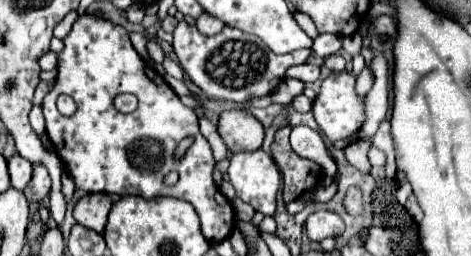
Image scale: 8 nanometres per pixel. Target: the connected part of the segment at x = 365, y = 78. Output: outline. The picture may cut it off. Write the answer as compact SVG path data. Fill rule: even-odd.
M364 69L362 73L360 73L360 77L356 79L356 93L360 93L360 95L366 95L368 91L370 91L370 87L372 87L372 75L370 75L370 71L368 69Z

